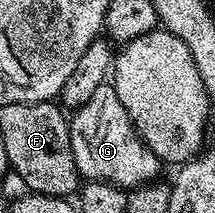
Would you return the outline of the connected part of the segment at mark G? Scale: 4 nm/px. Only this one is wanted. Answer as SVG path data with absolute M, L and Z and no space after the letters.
M112 84L101 85L83 107L75 110L69 121L69 134L78 174L90 181L109 181L130 191L144 182L156 182L157 172L163 169L162 161L145 145L127 111L123 111Z

